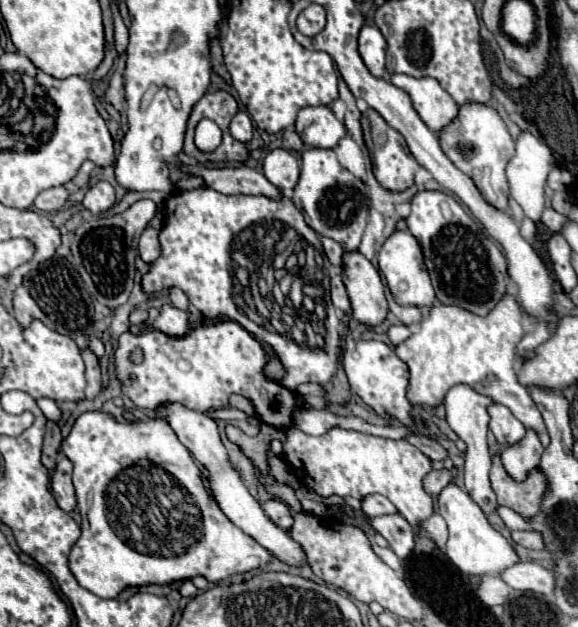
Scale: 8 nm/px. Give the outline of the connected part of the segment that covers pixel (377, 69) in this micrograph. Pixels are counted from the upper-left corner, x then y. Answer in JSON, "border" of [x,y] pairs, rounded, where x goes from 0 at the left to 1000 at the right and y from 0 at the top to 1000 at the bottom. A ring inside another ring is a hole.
{"border":[[[628,41],[621,51],[621,86],[638,108],[638,115],[652,124],[666,118],[666,89],[670,89],[670,64],[652,41]]]}

